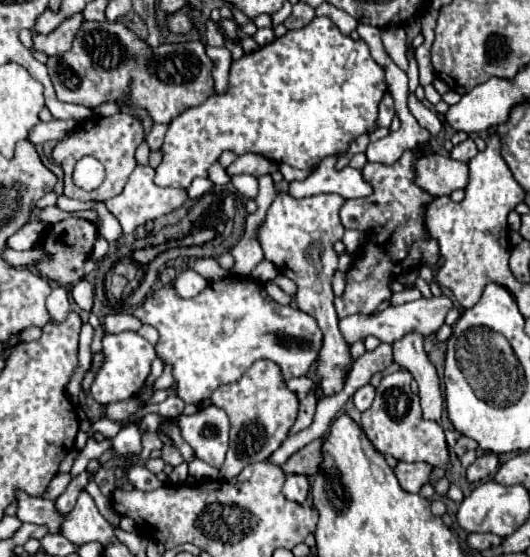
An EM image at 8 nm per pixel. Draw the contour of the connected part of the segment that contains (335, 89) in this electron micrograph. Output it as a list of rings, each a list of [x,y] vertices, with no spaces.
[[[315,17],[307,27],[289,31],[275,39],[275,43],[243,55],[231,65],[229,91],[225,95],[211,95],[203,105],[191,107],[171,121],[161,147],[163,163],[155,169],[155,183],[159,187],[187,189],[193,177],[207,177],[209,165],[213,165],[227,149],[237,155],[257,153],[295,169],[311,169],[325,157],[345,155],[351,141],[375,129],[377,105],[385,91],[385,73],[371,59],[365,41],[353,41],[343,35],[331,19]]]

